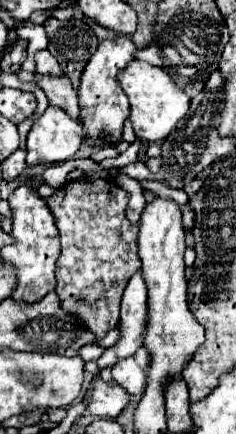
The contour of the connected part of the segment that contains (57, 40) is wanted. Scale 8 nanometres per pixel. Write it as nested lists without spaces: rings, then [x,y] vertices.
[[[49,17],[45,23],[45,31],[49,37],[49,51],[57,57],[65,75],[73,81],[73,87],[79,87],[79,79],[87,59],[95,53],[99,39],[89,25],[79,19],[59,21]]]

